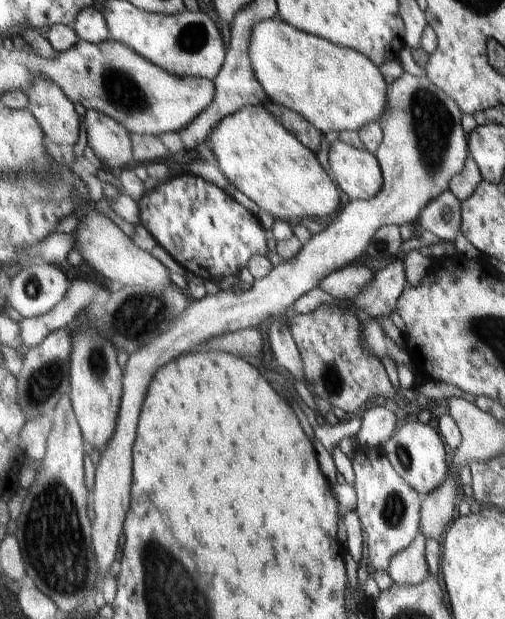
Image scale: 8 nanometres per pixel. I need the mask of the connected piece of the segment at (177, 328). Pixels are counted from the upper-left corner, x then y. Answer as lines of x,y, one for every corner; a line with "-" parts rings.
405,72
390,85
387,101
387,111
378,121
383,141
374,154
381,168
383,189
373,199
350,200
338,218
320,234
313,235
313,239
303,245
292,260
273,268
263,279
256,280
250,285
250,290
219,291
216,295
193,300
161,335
129,355
123,371
123,391
115,429
100,451
100,461
95,467
95,485
90,491
94,495
90,503
94,509
91,541
99,572
92,595
101,589
105,574
111,571
120,535
123,534
131,497
132,447
136,440
142,403
156,371
181,354
205,345
210,339
256,328
268,317
285,315
300,297
319,288
324,277
355,262
380,227
414,224
419,219
420,211
449,190
449,182
465,167
466,159
470,156
468,134
461,125
463,114
444,91
433,85
426,76
416,78

